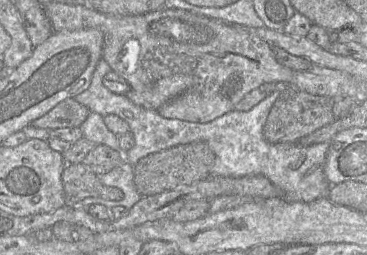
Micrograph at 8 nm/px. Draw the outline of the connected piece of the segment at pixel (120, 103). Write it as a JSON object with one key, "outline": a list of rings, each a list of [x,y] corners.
{"outline":[[[101,59],[92,75],[89,88],[74,97],[75,101],[86,106],[91,112],[106,116],[114,114],[125,120],[134,137],[134,146],[124,154],[125,161],[135,165],[142,158],[178,145],[191,142],[205,142],[215,154],[215,162],[210,176],[244,177],[263,175],[268,178],[290,201],[312,202],[328,197],[331,184],[324,175],[324,166],[330,143],[311,146],[297,143],[271,144],[263,136],[263,127],[275,101],[282,95],[285,83],[277,83],[277,89],[249,111],[231,111],[208,123],[195,123],[180,119],[162,117],[157,110],[134,104],[126,95],[109,91],[103,85],[104,76],[112,69]]]}

